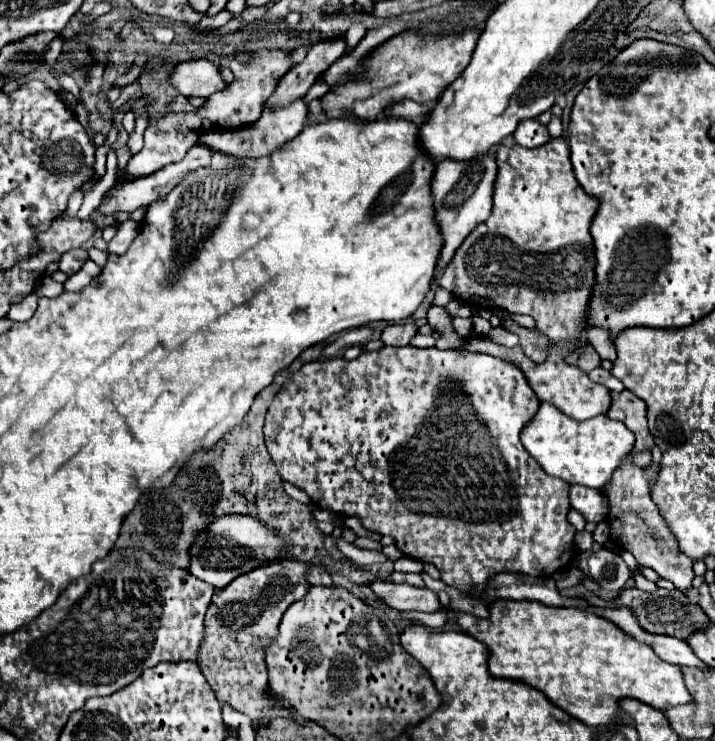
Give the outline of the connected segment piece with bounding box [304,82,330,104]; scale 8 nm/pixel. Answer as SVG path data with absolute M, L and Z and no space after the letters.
M314 82L314 84L312 84L312 88L310 88L310 92L304 96L304 102L306 102L306 104L310 104L312 100L322 98L328 90L330 90L330 88L328 88L324 82Z

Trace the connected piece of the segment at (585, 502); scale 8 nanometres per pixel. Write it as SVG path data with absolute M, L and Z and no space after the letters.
M570 486L570 506L578 510L586 522L600 522L606 518L606 500L600 490L586 488L586 486Z

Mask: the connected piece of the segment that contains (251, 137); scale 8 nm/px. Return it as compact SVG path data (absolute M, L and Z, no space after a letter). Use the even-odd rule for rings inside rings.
M298 100L290 106L284 106L284 108L264 110L260 120L256 120L254 124L248 124L248 126L242 126L236 130L208 130L208 132L200 134L198 142L210 146L212 150L226 150L226 152L240 156L240 158L258 160L262 156L270 156L278 148L284 148L294 136L300 134L300 130L306 124L306 110L308 110L308 106L302 100Z

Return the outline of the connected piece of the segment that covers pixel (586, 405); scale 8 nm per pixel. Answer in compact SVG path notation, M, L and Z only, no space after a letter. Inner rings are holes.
M476 336L476 338L470 338L470 340L464 340L464 344L460 346L464 350L474 350L474 352L486 352L486 354L494 354L494 356L506 356L506 360L518 364L518 368L524 372L530 388L536 392L538 400L542 402L550 402L554 404L560 412L564 412L566 416L574 418L574 420L586 420L586 418L592 418L592 416L598 416L598 414L606 414L608 406L610 406L610 390L602 384L594 384L588 374L584 374L580 368L576 366L568 366L562 358L562 354L558 352L550 352L548 358L542 362L542 364L534 364L522 350L514 348L514 350L508 350L500 344L494 344L492 340L488 340L486 336Z

